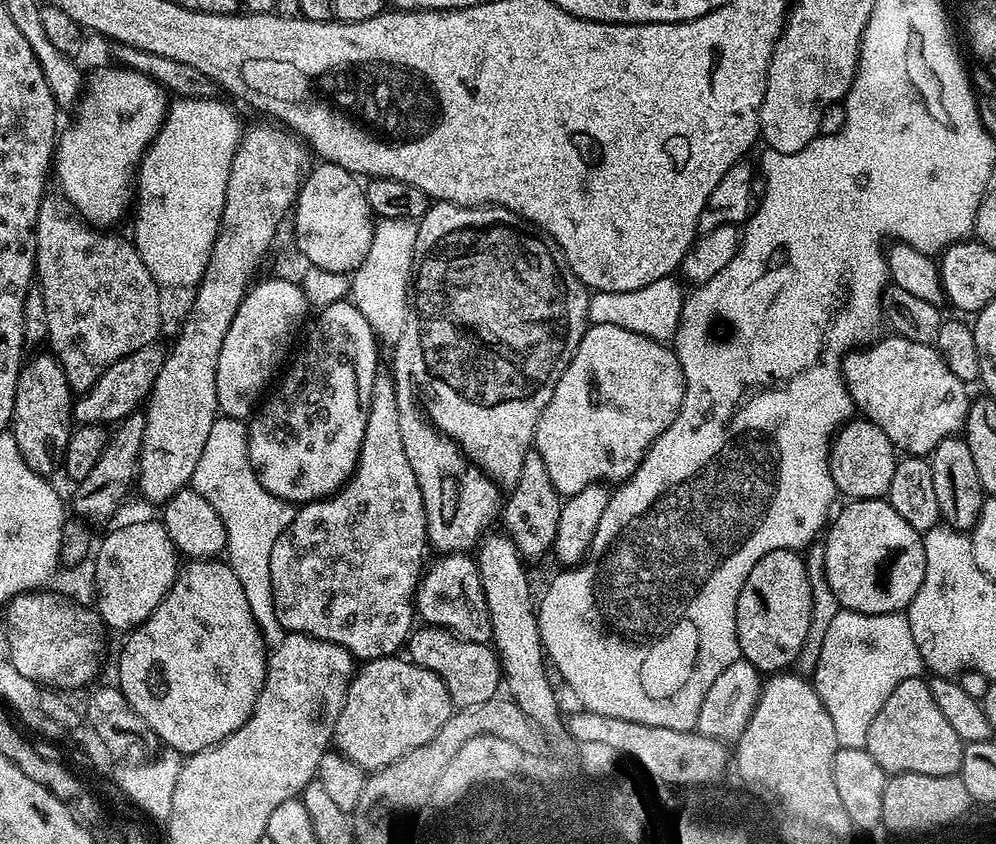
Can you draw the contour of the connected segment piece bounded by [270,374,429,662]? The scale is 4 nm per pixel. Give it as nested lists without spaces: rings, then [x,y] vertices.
[[[377,374],[374,378],[374,390],[370,396],[366,430],[362,438],[362,450],[356,468],[352,471],[352,476],[331,496],[326,496],[322,500],[309,500],[307,504],[303,505],[297,511],[292,524],[286,526],[286,530],[282,530],[282,534],[278,534],[278,542],[274,542],[274,550],[270,550],[270,582],[274,590],[274,610],[278,613],[278,622],[284,627],[285,633],[306,632],[319,640],[329,640],[338,646],[342,646],[360,662],[397,655],[405,647],[406,641],[414,628],[414,623],[412,624],[412,616],[414,620],[414,597],[416,586],[420,583],[421,575],[426,568],[424,546],[426,548],[428,543],[427,516],[426,508],[423,506],[422,491],[419,489],[414,469],[410,466],[410,460],[406,458],[406,451],[402,442],[395,382],[391,375]]]

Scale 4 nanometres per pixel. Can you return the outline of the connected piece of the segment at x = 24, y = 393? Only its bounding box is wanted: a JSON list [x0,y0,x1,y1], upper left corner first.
[10,350,74,478]

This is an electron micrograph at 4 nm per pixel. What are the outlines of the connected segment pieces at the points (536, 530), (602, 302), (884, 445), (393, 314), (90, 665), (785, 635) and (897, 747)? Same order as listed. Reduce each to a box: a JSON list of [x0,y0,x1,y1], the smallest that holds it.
[[502,450,562,561],[588,276,686,341],[828,418,897,501],[302,220,416,342],[4,590,106,690],[736,548,812,674],[868,680,965,776]]

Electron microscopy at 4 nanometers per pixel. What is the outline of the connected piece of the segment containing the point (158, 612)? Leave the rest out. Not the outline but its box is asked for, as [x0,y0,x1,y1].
[118,558,269,754]

